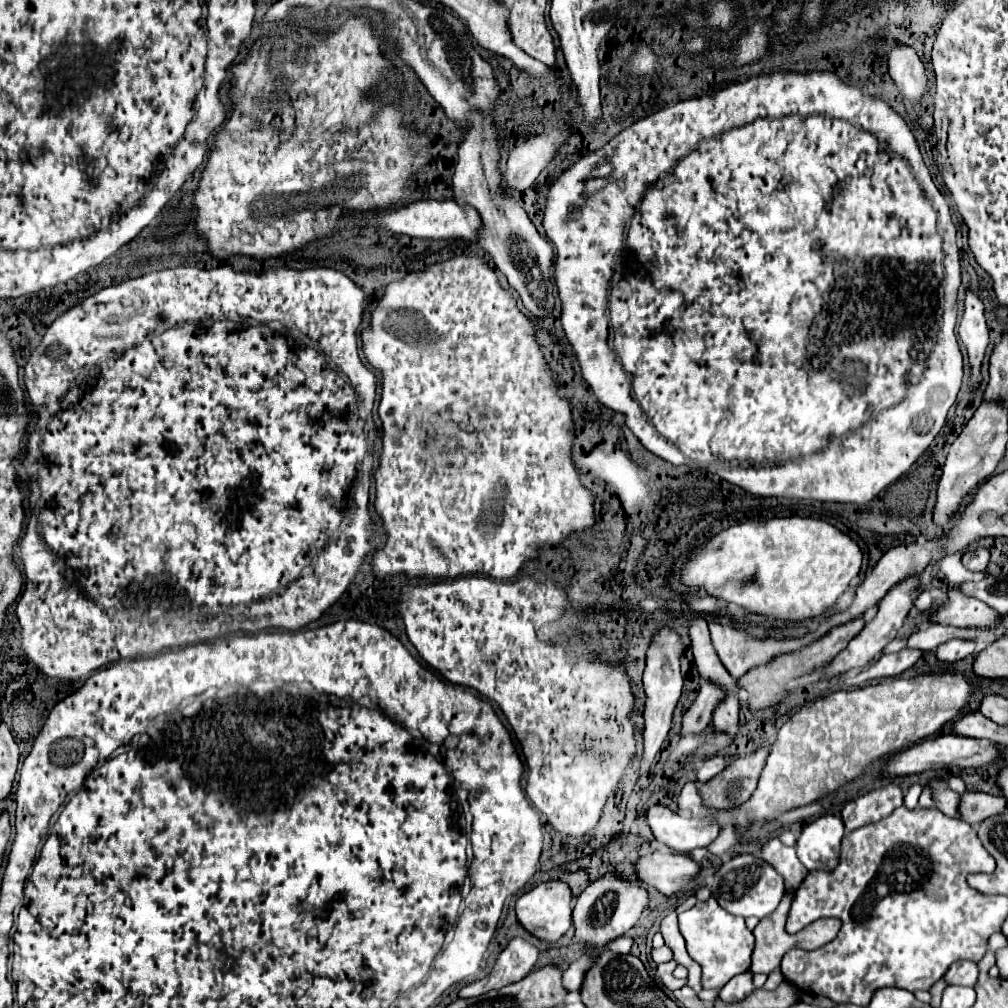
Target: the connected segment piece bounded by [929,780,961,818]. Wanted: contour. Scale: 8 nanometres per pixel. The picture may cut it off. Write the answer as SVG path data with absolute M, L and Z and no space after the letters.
M931 780L929 786L935 790L935 806L951 816L951 818L957 818L959 816L959 802L961 802L961 796L953 790L947 788L947 784L943 780Z

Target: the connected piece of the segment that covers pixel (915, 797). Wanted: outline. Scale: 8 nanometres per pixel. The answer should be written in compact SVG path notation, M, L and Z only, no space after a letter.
M913 784L913 786L907 790L907 794L905 794L905 806L907 806L907 808L917 808L921 790L923 790L921 784Z

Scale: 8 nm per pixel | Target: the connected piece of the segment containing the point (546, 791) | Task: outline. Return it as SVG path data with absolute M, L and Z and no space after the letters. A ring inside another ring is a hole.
M525 574L515 582L461 576L453 582L401 584L395 590L399 594L395 606L419 656L449 682L477 690L503 710L525 754L525 792L533 806L547 816L555 832L565 836L591 832L601 818L607 798L623 778L627 764L631 764L637 754L635 724L631 720L635 694L631 692L625 670L627 650L621 640L601 632L587 608L575 606L569 600L567 586L557 584L553 578L543 582L535 574ZM580 634L591 643L587 656L579 656L581 664L566 650L569 642L579 639Z

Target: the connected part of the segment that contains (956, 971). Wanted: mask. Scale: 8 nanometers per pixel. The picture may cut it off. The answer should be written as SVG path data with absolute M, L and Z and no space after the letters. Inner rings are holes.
M957 962L949 968L949 972L945 974L945 980L949 984L959 984L959 986L975 986L979 980L979 966L977 962Z

